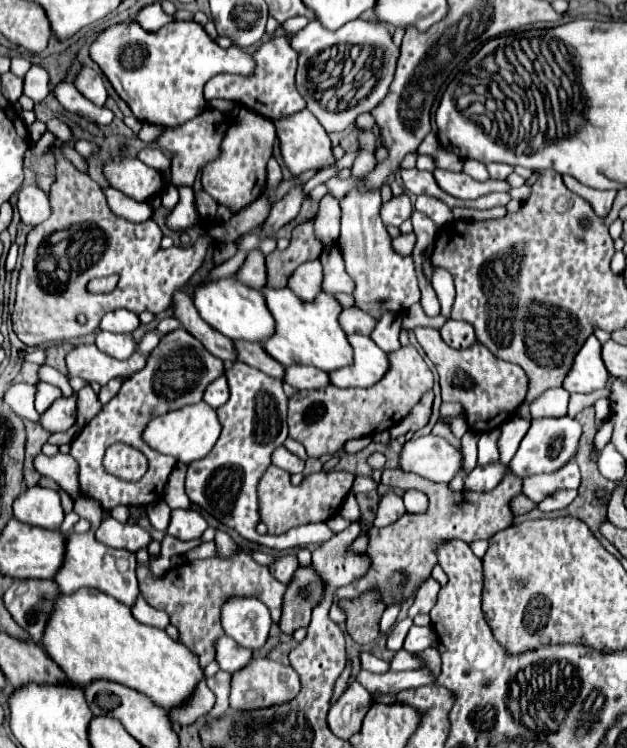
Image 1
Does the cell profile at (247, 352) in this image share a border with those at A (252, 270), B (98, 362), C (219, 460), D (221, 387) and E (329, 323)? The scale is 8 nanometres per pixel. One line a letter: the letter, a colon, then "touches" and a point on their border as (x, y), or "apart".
A: apart
B: apart
C: touches (258, 369)
D: apart
E: touches (272, 357)

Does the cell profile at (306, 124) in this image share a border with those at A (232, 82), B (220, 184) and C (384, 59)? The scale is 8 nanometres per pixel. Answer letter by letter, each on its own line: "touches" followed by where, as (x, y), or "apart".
A: touches (289, 115)
B: touches (274, 128)
C: touches (318, 120)

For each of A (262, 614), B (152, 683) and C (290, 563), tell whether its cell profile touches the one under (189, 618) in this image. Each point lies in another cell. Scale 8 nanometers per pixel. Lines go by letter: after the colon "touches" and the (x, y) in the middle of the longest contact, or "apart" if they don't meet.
A: touches (243, 596)
B: touches (192, 653)
C: touches (275, 579)

